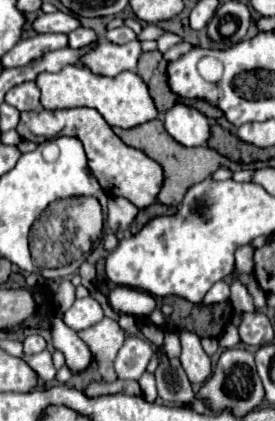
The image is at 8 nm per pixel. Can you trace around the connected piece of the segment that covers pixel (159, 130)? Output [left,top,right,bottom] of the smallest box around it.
[114,120,240,206]

